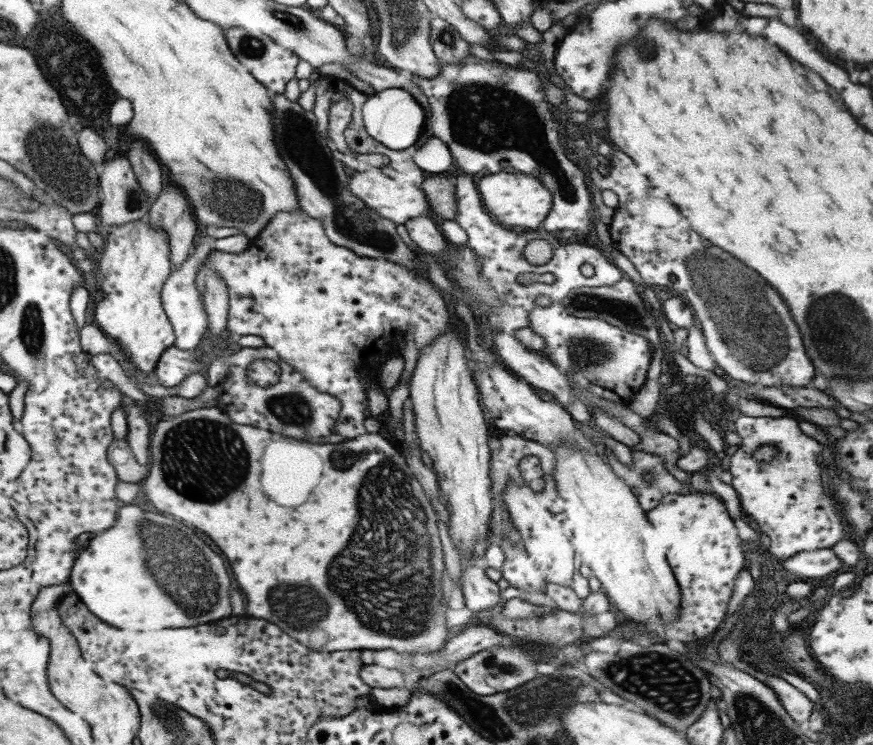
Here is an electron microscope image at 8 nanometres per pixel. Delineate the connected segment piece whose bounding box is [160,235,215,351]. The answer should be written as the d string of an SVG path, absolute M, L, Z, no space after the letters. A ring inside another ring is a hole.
M207 235L196 239L195 248L191 255L186 259L186 262L182 263L180 268L173 269L160 291L162 309L166 311L166 315L168 315L167 317L172 323L175 332L176 340L174 345L182 350L193 350L207 331L208 315L206 315L206 309L204 309L204 303L200 298L195 280L204 260L214 250L214 242L214 238L210 238Z

